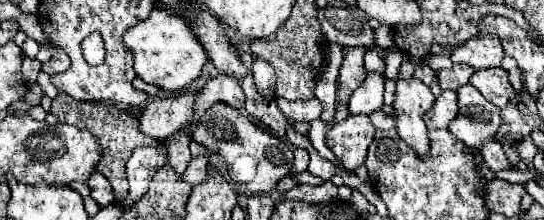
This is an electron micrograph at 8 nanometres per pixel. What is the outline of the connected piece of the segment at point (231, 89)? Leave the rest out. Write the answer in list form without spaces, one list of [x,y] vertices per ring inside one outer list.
[[[220,74],[204,84],[204,88],[200,90],[200,94],[194,102],[194,114],[192,114],[190,124],[196,126],[200,122],[200,118],[218,102],[224,102],[236,110],[240,110],[244,106],[244,92],[242,92],[240,84],[234,82],[234,78],[230,78],[226,74]]]

